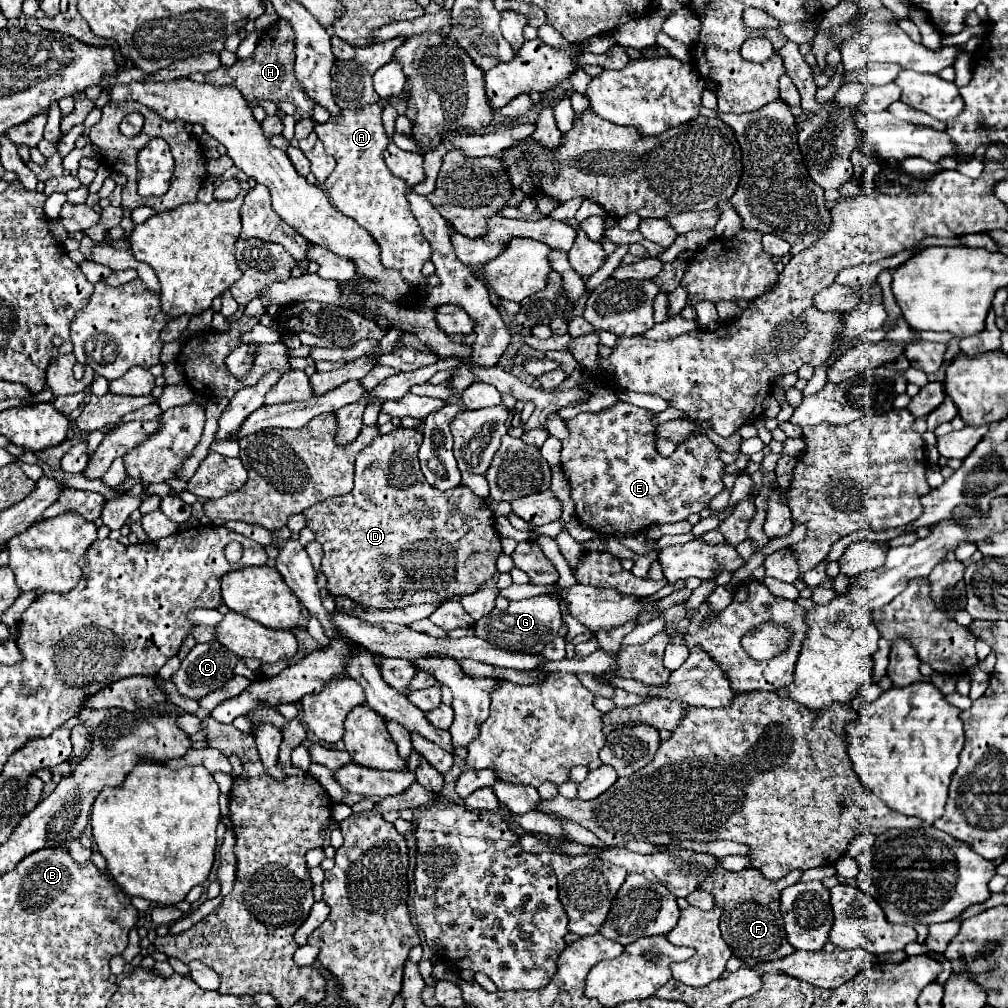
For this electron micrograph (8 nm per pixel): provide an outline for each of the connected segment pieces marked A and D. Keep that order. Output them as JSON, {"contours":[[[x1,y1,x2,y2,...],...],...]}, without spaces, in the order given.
{"contours":[[[378,103,362,109,342,109,340,115,332,115,326,123,314,121,314,131,324,143,328,155,337,161,335,170,328,176,324,189,330,201,344,215,356,219,380,247,380,261,388,269,400,271,402,279,414,289,422,287,422,263,430,259,430,245,424,239,414,215,408,207,408,187,402,179,396,179,384,163,384,147,388,137,382,127,382,111]],[[404,427,376,437,356,457,352,493,326,499,302,513,306,517,306,527,314,531,316,541,324,547,322,573,328,579,326,587,332,595,346,595,356,603,376,609,396,609,398,601,420,605,442,601,450,595,470,595,496,573,502,547,492,511,486,501,464,485,450,491,438,491,428,485,416,455,420,443,422,435,416,429]]]}

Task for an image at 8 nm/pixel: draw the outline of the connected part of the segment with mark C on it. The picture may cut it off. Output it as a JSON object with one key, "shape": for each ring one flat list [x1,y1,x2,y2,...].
{"shape":[[214,643,194,645,170,681,176,685,180,695,200,701,204,695,220,689,228,679,232,679,236,661,238,657,220,643,216,643,216,647]]}

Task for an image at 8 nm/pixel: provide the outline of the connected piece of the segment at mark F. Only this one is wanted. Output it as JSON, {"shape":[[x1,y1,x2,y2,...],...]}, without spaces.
{"shape":[[718,869,712,873,712,877,700,887,714,895,716,905,722,909,722,937,730,945,732,953,742,959,746,965,764,963,764,961,776,961,794,951,794,947,786,941,784,935,784,919,780,913,780,893,788,885,798,883,802,877,800,869,794,869,786,873,782,879,766,879,756,869,744,869,744,871,726,871]]}

